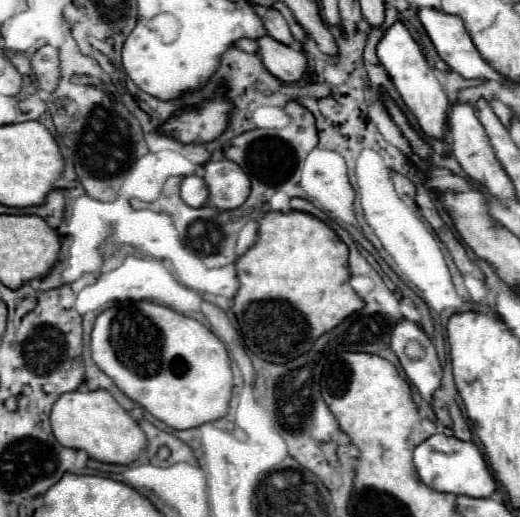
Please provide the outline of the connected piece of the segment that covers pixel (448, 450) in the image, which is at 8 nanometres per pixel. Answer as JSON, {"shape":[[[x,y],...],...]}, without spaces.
{"shape":[[[433,434],[415,448],[413,462],[423,484],[427,484],[437,492],[449,492],[455,496],[471,496],[471,498],[489,498],[497,490],[495,478],[487,468],[483,454],[473,442],[463,442],[445,434]]]}

